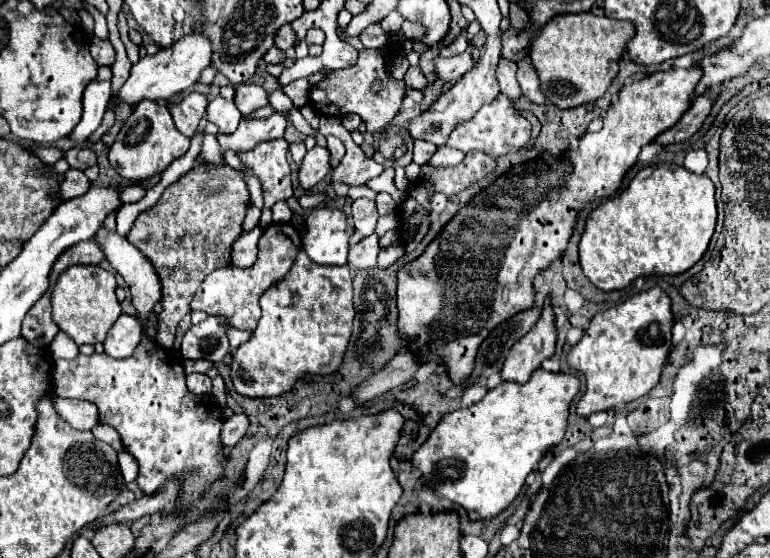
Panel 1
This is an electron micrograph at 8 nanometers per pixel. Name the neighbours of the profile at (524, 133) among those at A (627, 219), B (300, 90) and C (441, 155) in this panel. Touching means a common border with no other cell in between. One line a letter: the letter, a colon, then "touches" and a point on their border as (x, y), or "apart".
A: apart
B: apart
C: touches (456, 149)

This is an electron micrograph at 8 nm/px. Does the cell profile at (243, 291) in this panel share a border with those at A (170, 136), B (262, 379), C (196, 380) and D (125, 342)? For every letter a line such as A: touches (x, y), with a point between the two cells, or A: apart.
A: apart
B: touches (270, 286)
C: apart
D: apart

